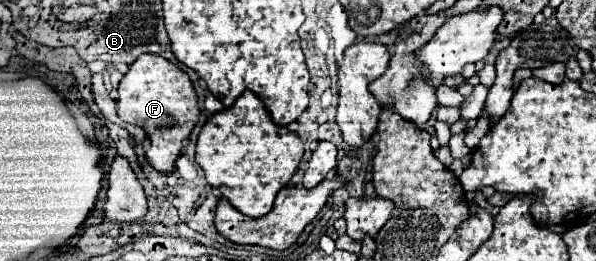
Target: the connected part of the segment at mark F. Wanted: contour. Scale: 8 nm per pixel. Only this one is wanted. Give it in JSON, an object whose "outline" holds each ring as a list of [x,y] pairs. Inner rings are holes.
{"outline":[[[145,54],[129,66],[129,72],[119,82],[117,116],[127,124],[135,124],[145,130],[151,140],[151,148],[145,152],[149,164],[155,170],[169,174],[175,170],[175,160],[181,156],[183,140],[191,134],[199,120],[197,94],[183,70],[161,56]]]}

